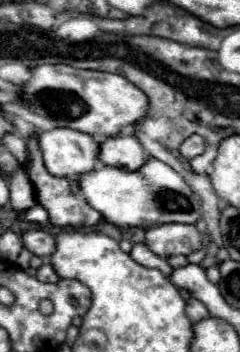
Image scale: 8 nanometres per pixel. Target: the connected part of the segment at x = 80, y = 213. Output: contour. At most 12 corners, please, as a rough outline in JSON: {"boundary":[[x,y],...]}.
{"boundary":[[36,136],[26,168],[54,226],[102,220],[66,178],[46,172]]}

